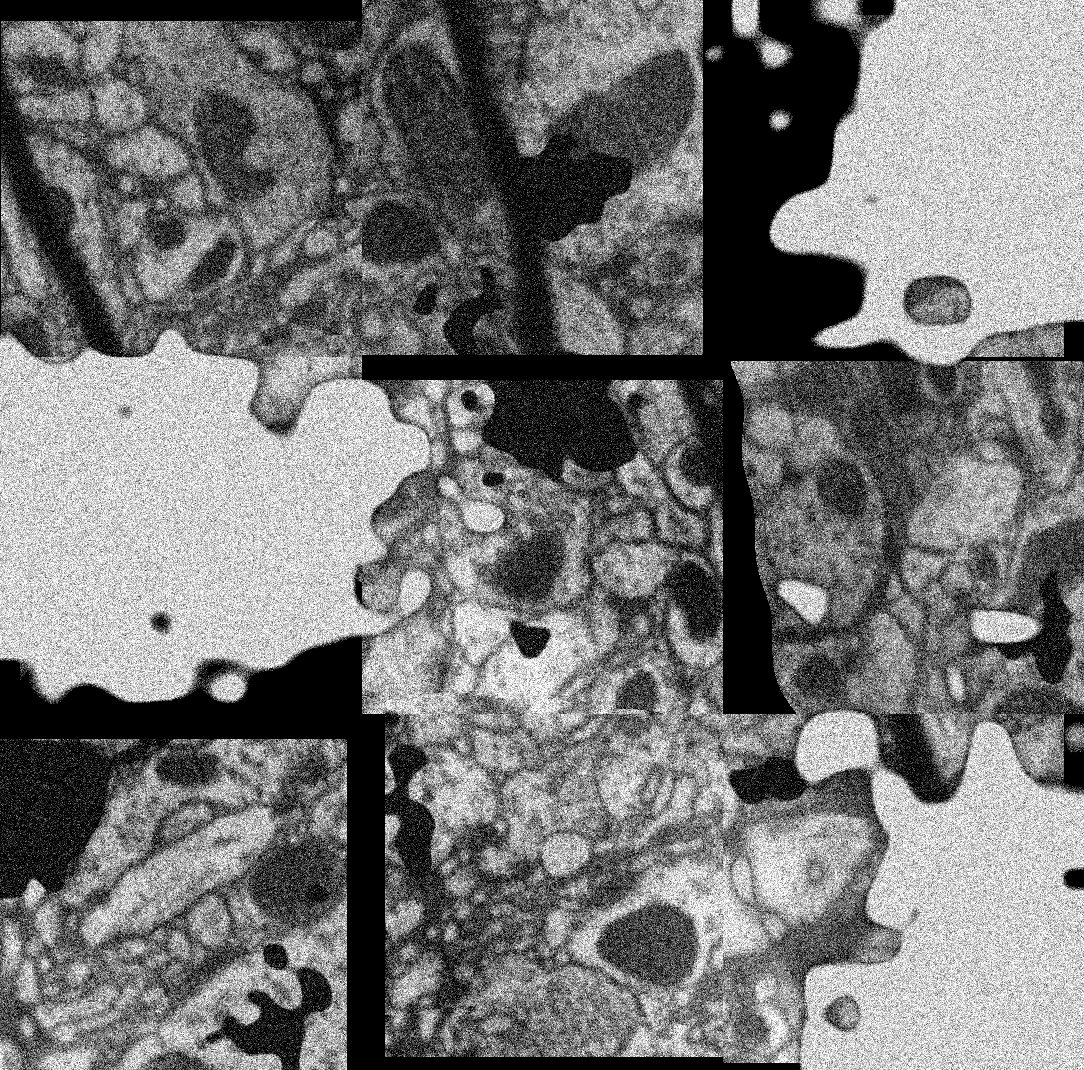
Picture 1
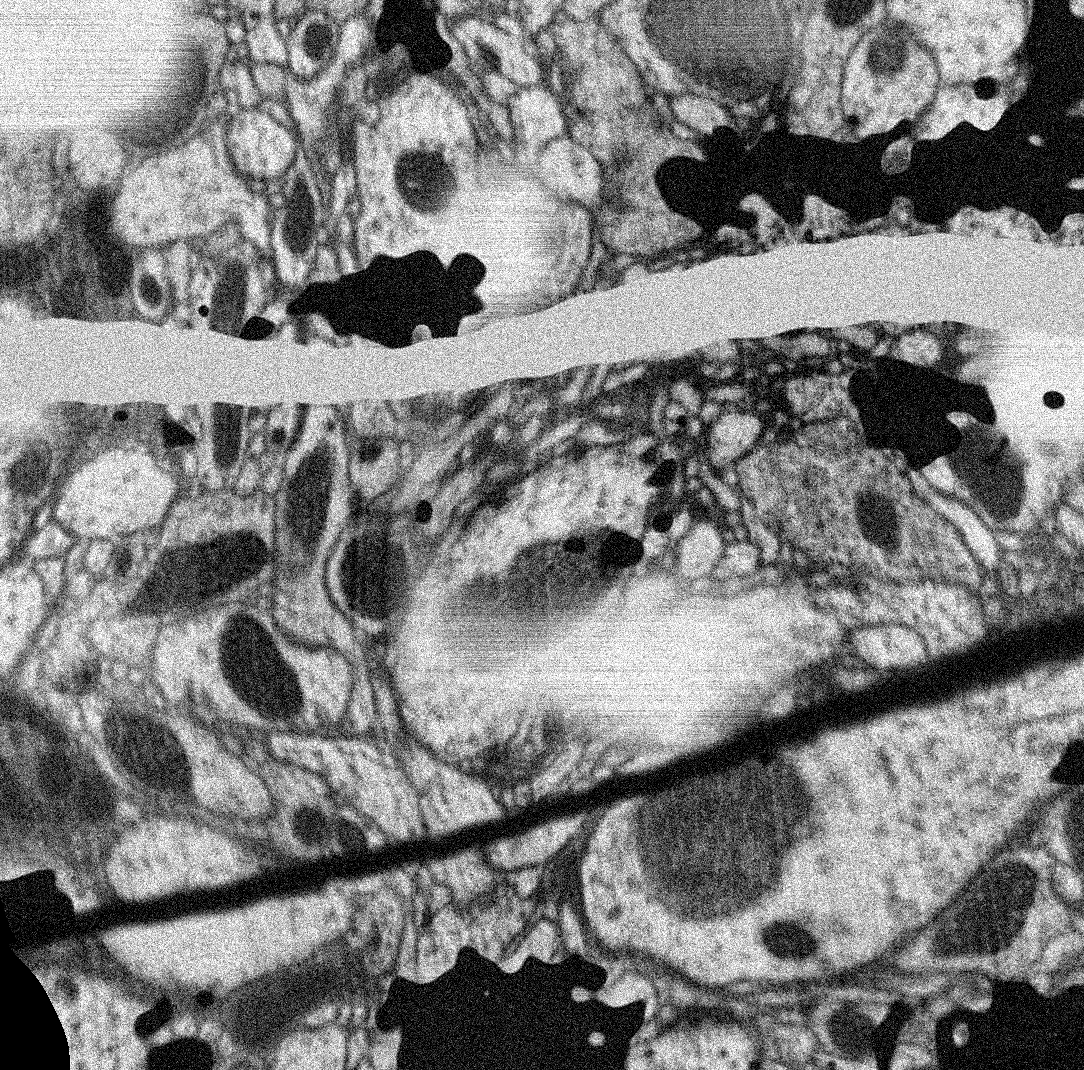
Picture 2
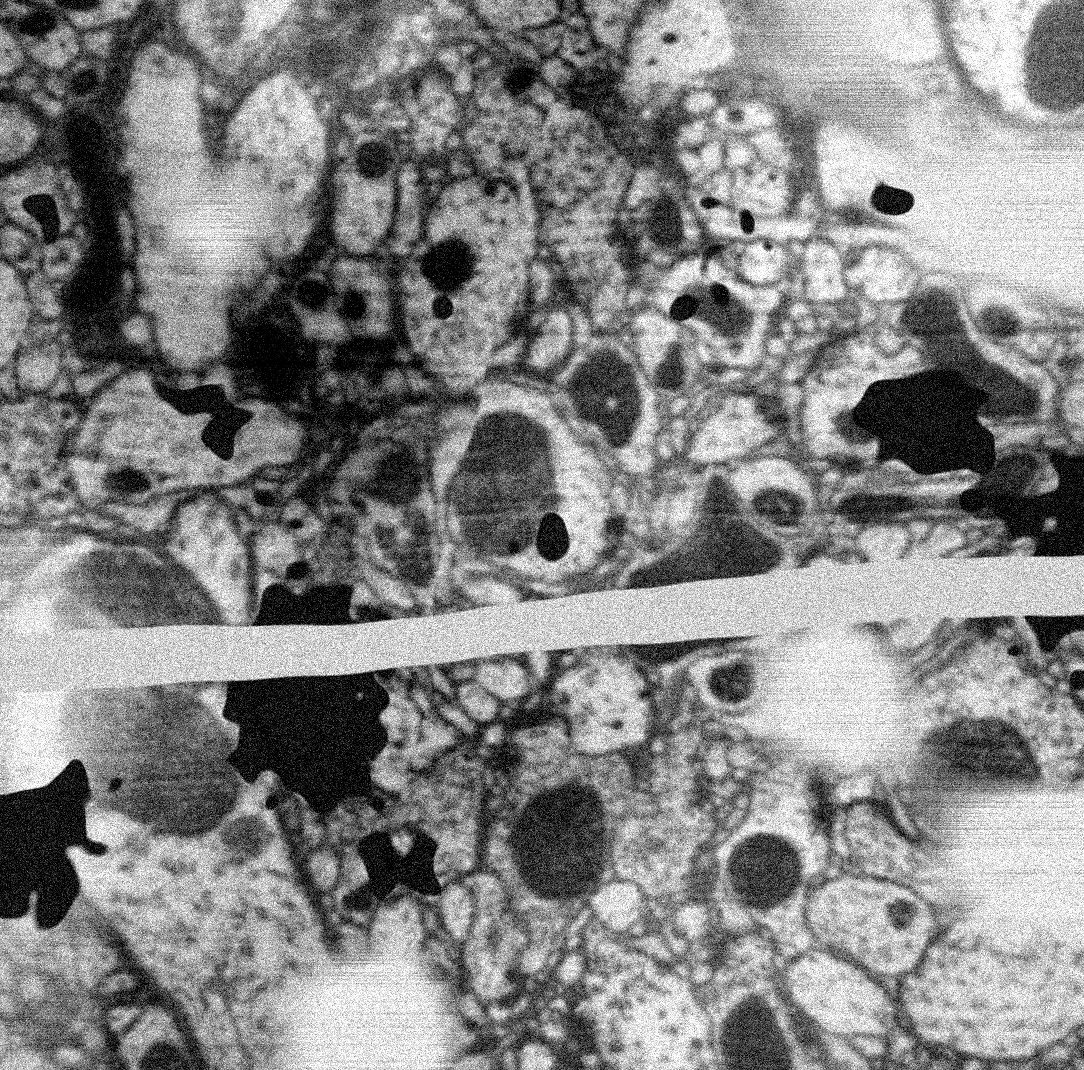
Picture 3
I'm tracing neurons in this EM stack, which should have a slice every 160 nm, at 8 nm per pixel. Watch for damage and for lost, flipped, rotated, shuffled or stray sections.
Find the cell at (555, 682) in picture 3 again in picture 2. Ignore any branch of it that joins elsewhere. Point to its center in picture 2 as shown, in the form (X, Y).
(732, 434)

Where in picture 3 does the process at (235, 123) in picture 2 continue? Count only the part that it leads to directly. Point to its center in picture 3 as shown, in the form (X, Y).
(885, 276)

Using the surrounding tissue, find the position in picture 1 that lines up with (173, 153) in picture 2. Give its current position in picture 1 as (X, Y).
(558, 602)

